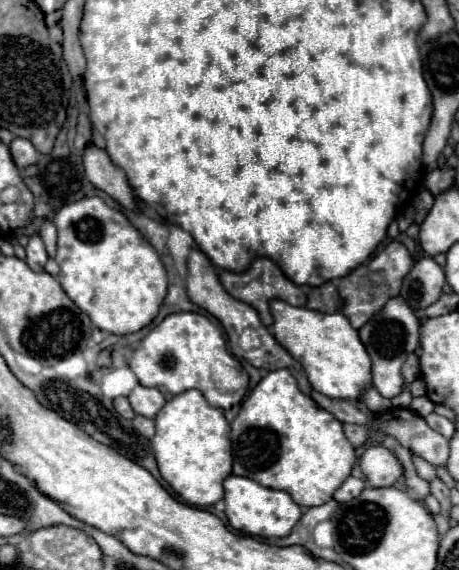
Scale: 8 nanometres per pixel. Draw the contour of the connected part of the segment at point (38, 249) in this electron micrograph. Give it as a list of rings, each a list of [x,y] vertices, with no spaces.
[[[31,236],[31,240],[29,240],[25,250],[27,250],[25,262],[29,264],[29,268],[35,270],[35,272],[43,272],[43,266],[47,262],[47,252],[45,252],[45,246],[43,246],[41,238],[39,236]]]

